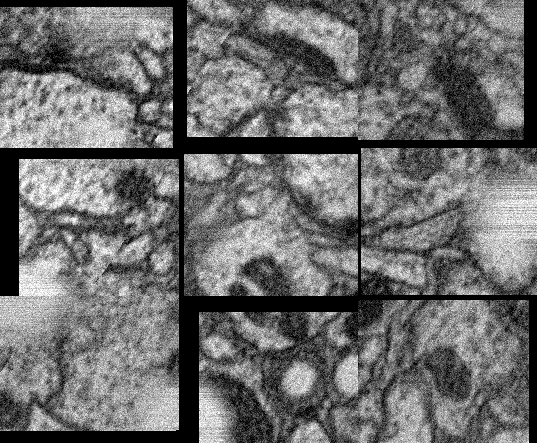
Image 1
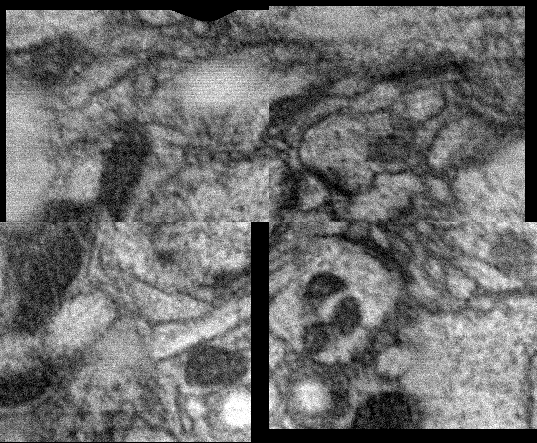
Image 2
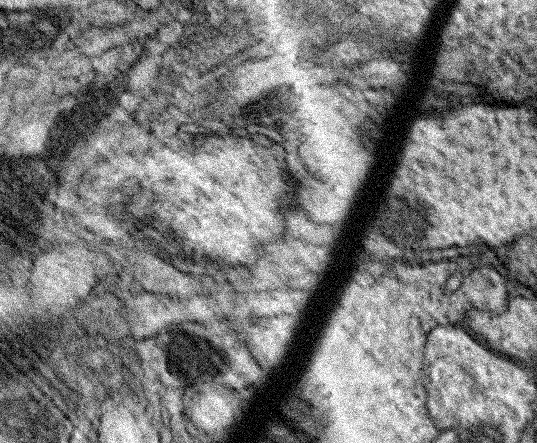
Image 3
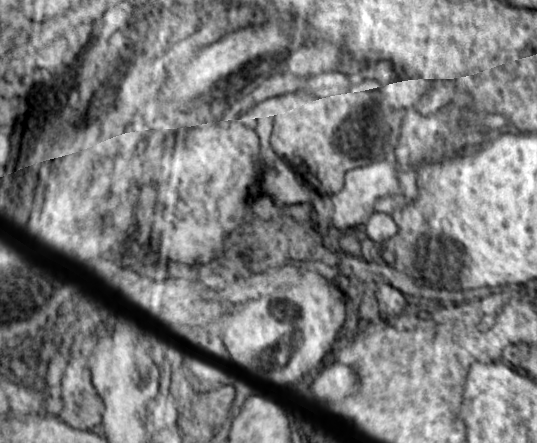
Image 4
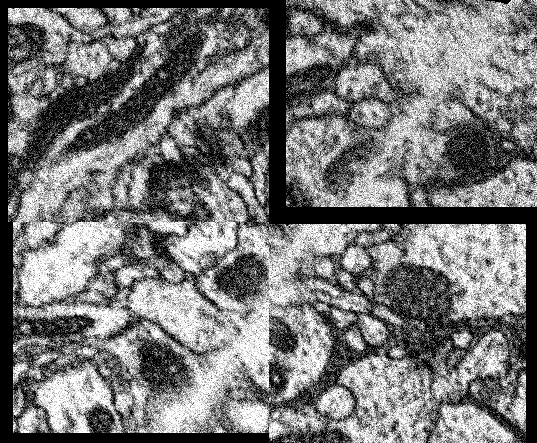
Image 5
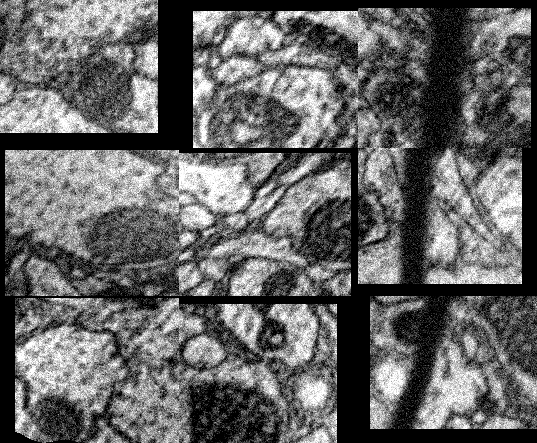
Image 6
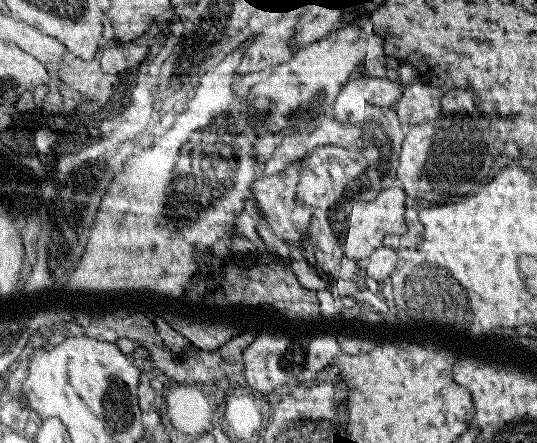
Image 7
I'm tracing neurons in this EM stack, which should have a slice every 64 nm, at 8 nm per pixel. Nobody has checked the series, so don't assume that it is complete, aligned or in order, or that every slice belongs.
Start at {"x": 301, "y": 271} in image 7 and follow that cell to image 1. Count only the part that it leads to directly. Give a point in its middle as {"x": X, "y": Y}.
{"x": 254, "y": 132}

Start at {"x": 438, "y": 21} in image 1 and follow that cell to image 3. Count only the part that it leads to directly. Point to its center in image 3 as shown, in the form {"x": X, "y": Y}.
{"x": 130, "y": 54}

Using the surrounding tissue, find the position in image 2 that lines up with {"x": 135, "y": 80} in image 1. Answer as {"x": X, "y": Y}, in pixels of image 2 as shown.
{"x": 445, "y": 153}

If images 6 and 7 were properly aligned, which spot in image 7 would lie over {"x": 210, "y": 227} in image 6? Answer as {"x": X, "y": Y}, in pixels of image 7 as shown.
{"x": 369, "y": 278}

